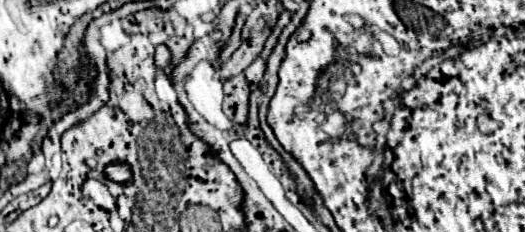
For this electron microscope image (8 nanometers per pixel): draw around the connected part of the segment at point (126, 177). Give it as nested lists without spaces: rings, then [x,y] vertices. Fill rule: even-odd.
[[[109,165],[107,169],[105,169],[105,173],[107,173],[107,177],[111,179],[111,181],[117,181],[117,183],[127,183],[127,181],[131,181],[131,169],[127,167],[127,165]]]

